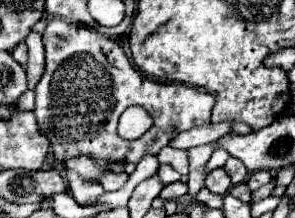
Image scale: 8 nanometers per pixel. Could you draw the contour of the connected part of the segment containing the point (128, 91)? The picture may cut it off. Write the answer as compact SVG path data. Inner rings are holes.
M65 20L49 22L43 32L47 68L35 94L35 116L41 132L49 138L53 156L59 162L85 154L111 162L139 162L143 156L157 156L179 132L211 124L215 98L185 84L159 84L139 74L127 60L121 46L99 32L79 32ZM127 106L143 106L155 120L153 128L139 140L123 140L117 134L119 116Z

